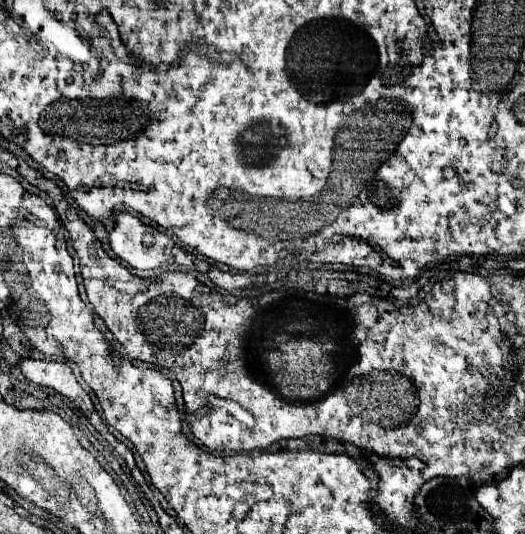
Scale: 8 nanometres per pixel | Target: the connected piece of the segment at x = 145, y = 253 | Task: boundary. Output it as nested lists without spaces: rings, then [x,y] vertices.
[[[120,213],[110,231],[112,251],[134,269],[158,269],[174,263],[176,243],[130,213]]]

